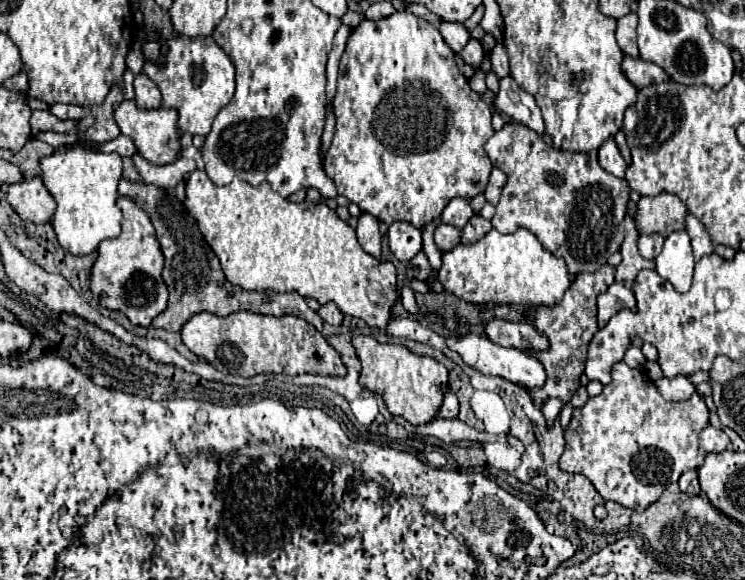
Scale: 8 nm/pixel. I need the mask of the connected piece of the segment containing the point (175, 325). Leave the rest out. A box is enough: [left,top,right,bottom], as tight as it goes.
[119,180,323,332]

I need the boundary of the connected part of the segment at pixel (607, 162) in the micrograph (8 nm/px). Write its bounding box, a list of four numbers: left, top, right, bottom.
[599,138,627,178]

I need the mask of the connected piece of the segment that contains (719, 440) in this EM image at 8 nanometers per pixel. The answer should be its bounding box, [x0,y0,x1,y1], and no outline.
[699,426,729,452]

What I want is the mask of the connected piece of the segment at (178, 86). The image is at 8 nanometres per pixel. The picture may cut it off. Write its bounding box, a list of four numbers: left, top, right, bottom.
[155,34,235,136]

